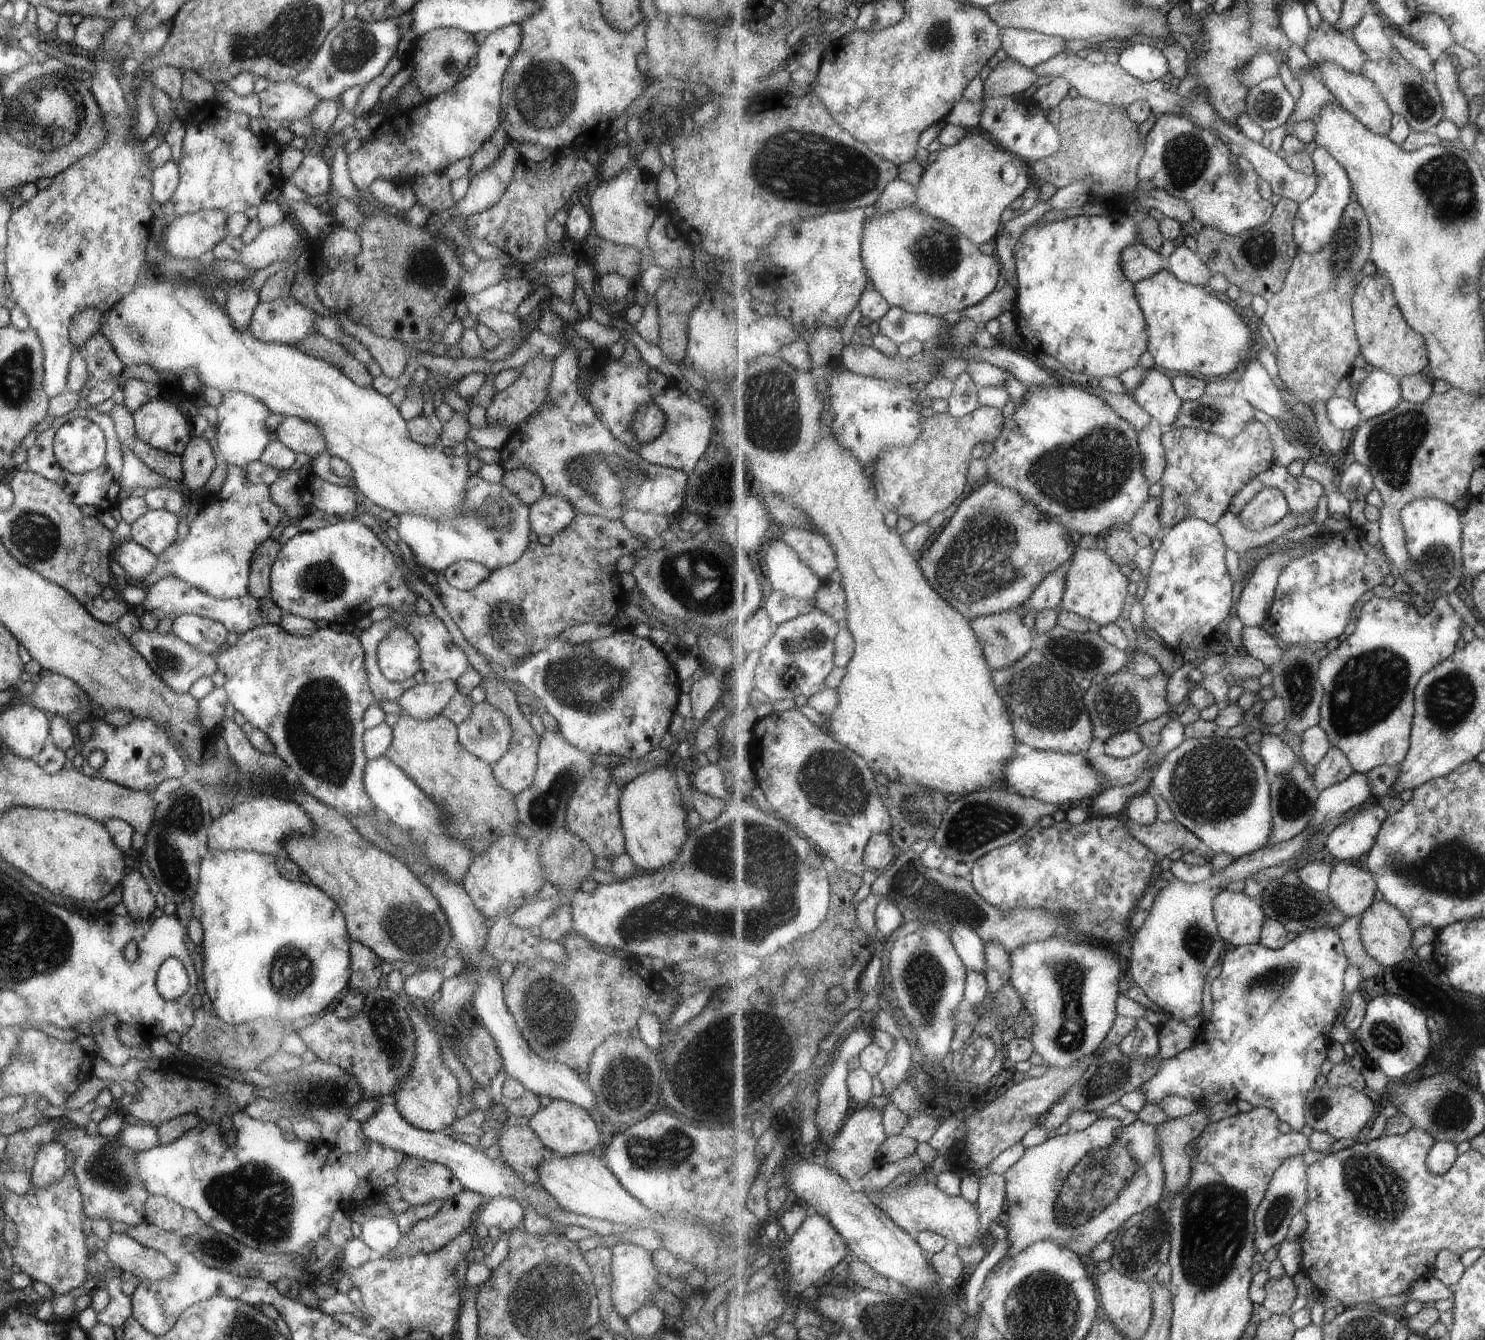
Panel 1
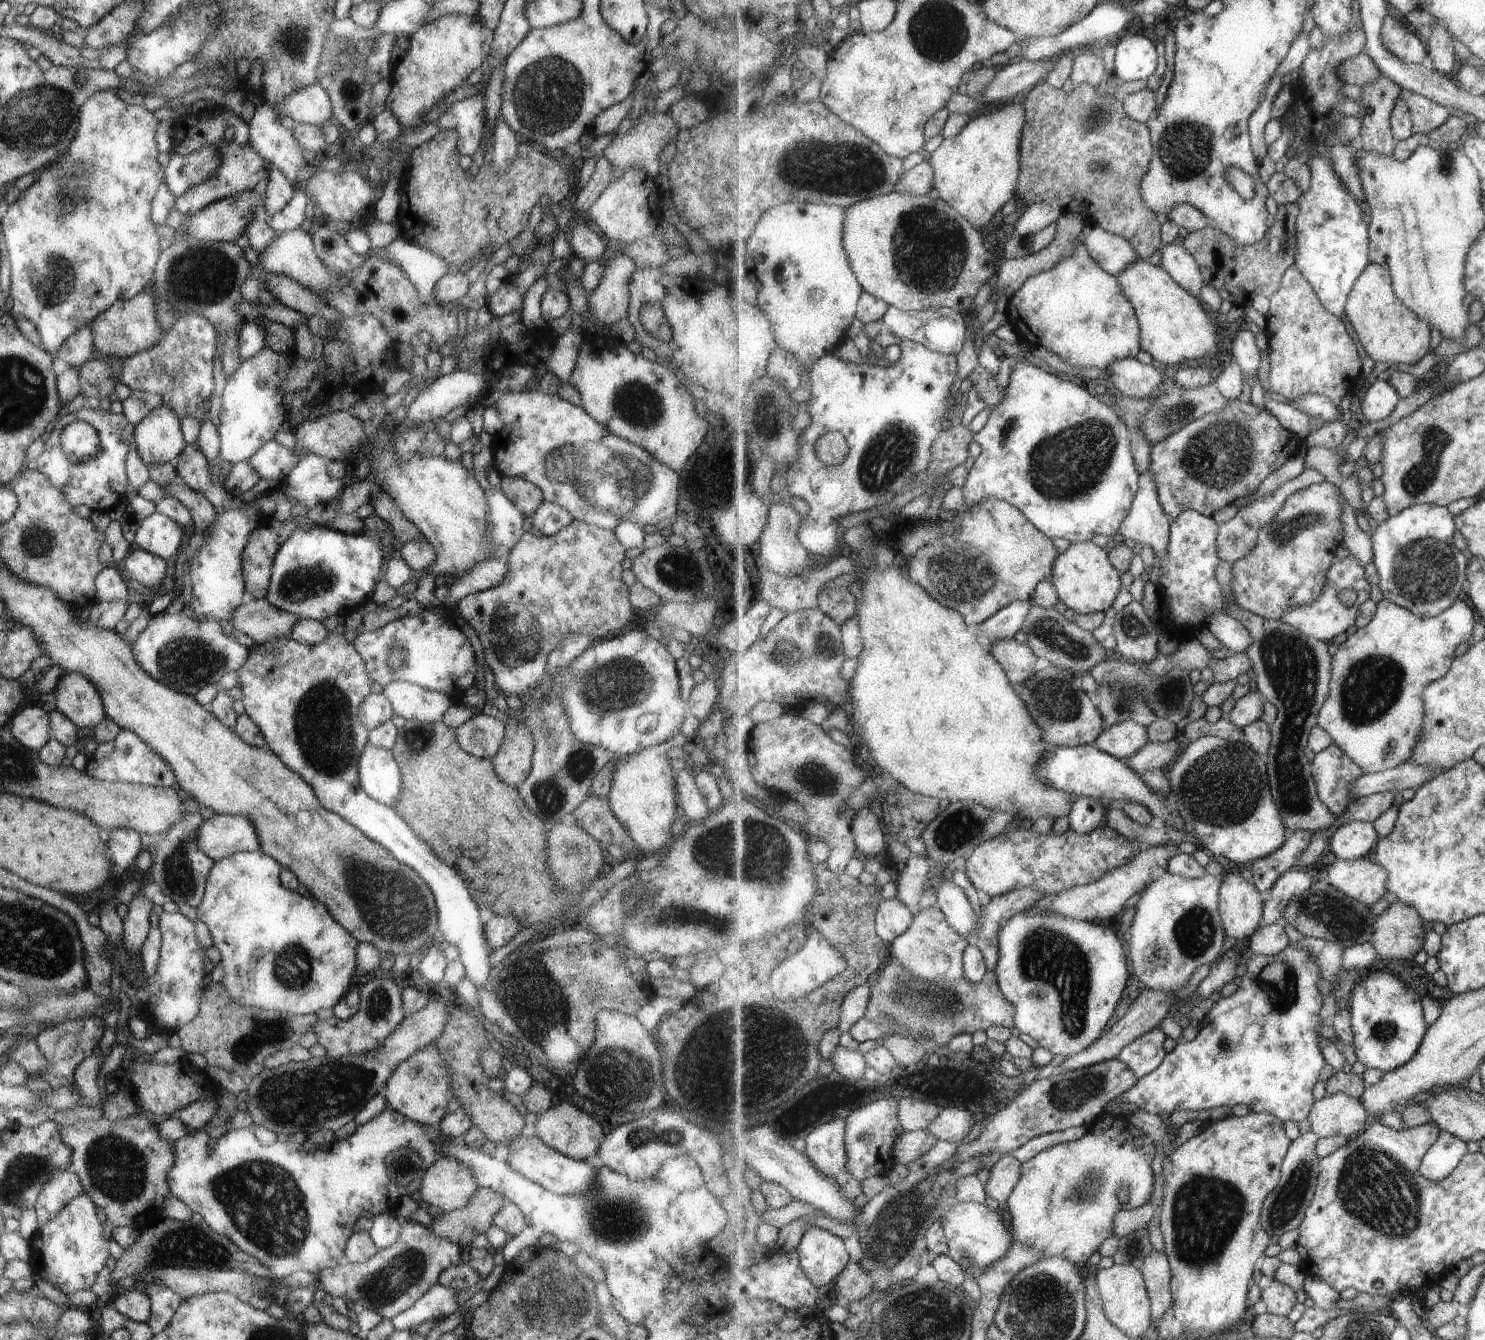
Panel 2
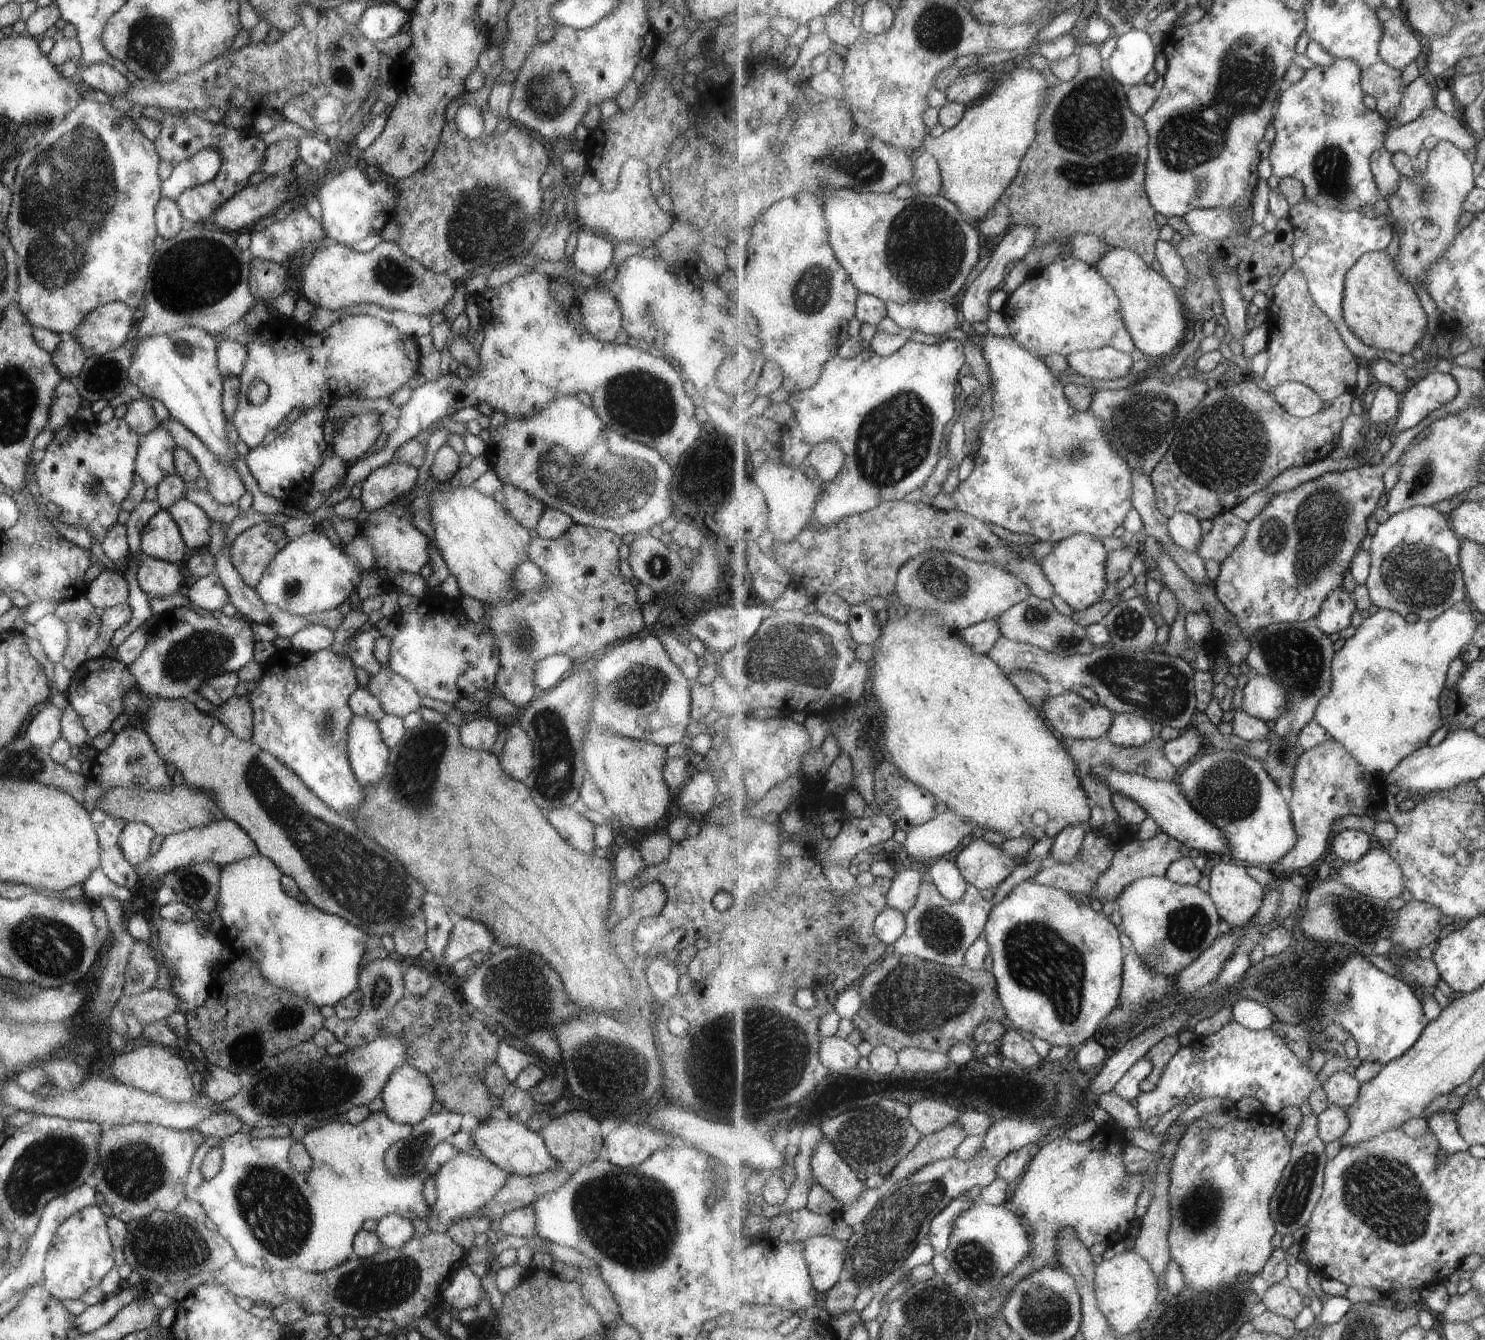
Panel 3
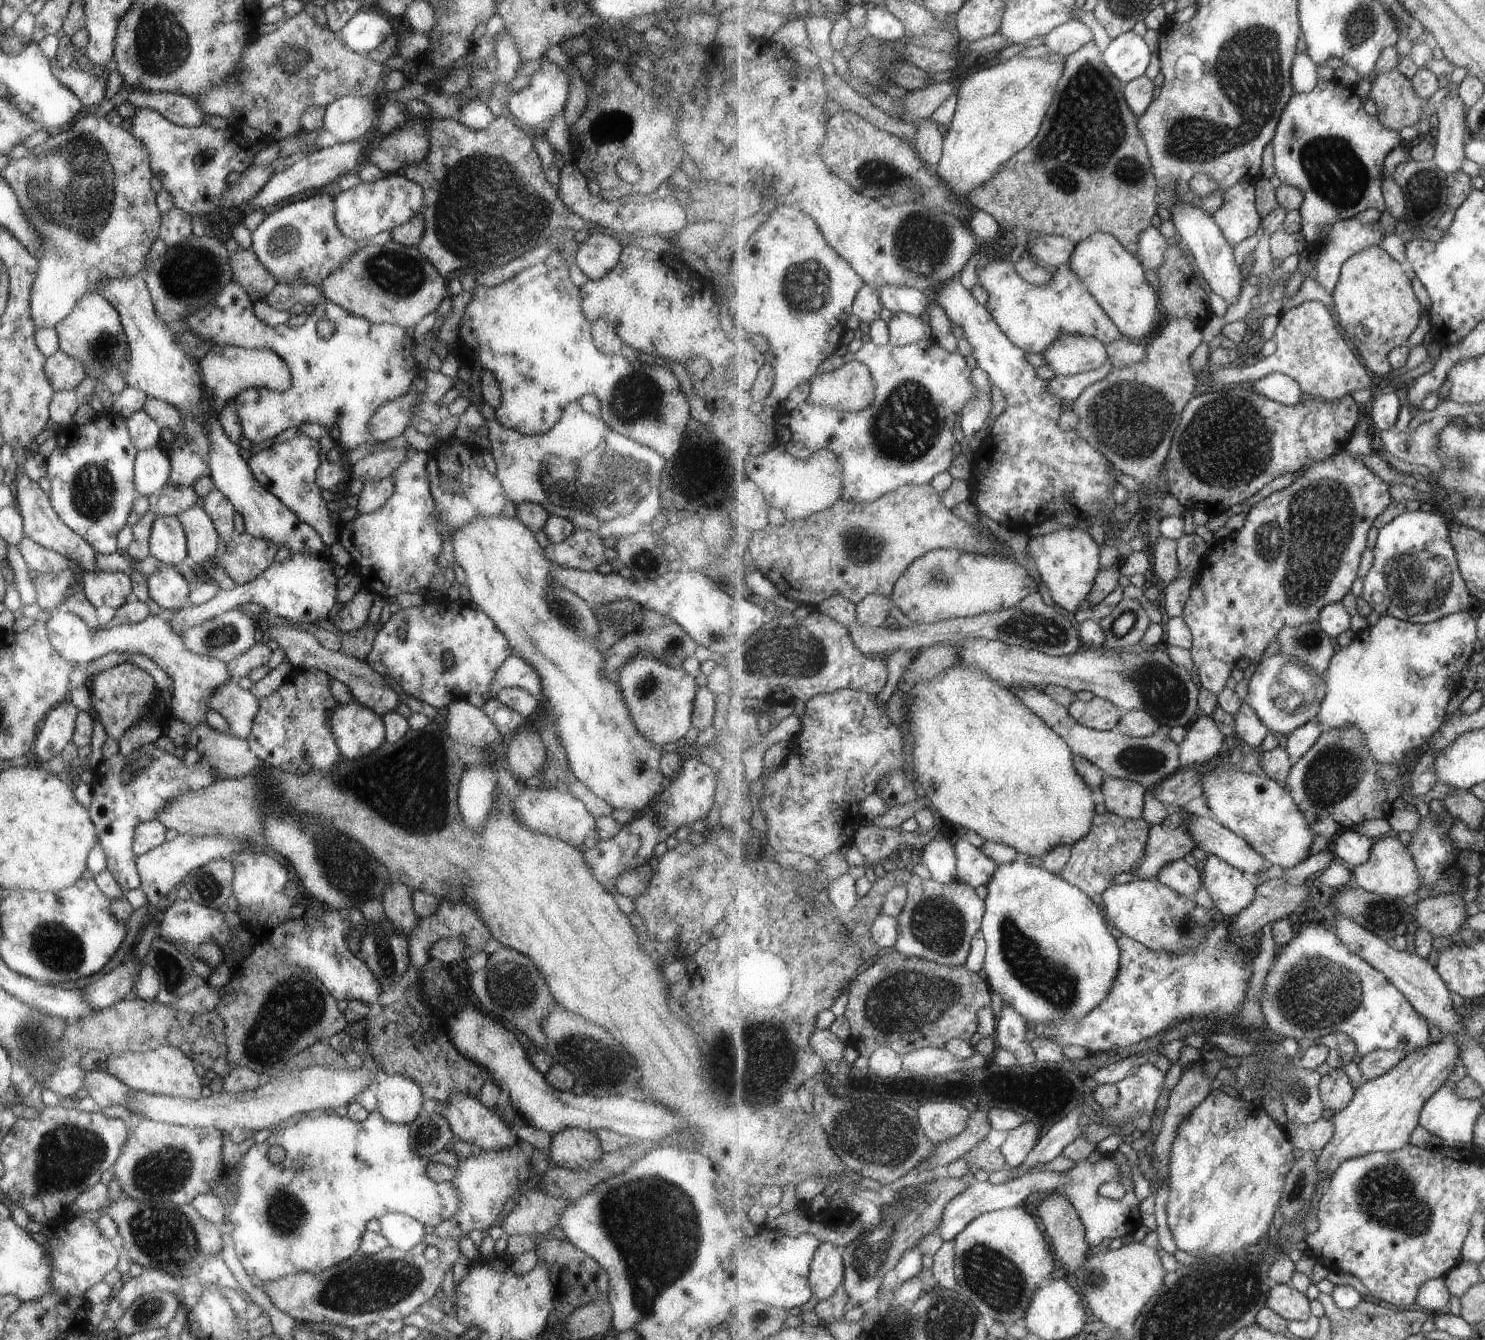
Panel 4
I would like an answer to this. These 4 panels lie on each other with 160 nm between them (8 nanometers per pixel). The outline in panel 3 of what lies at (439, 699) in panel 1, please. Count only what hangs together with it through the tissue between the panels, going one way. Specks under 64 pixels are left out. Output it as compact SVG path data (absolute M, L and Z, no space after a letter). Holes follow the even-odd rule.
M385 666L377 674L369 676L364 688L379 701L381 710L387 715L404 717L419 707L420 696L412 684L388 671Z

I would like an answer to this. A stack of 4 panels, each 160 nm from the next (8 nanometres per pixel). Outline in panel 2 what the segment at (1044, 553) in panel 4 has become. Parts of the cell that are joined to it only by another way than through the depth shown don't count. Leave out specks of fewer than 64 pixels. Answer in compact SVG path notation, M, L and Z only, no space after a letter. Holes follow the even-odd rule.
M1091 541L1072 543L1063 551L1054 562L1051 580L1067 608L1084 615L1105 612L1121 592L1121 573L1111 564L1108 548L1100 548Z

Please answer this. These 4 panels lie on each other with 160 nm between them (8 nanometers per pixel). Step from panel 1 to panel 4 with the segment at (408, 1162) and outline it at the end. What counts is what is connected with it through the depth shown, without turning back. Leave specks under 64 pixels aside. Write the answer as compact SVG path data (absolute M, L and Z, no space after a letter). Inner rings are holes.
M520 1141L510 1149L498 1151L479 1149L476 1154L460 1160L455 1168L455 1175L450 1181L451 1190L455 1189L460 1198L459 1210L451 1218L435 1226L433 1234L441 1240L457 1240L471 1230L487 1233L490 1227L497 1225L501 1210L503 1210L503 1203L513 1194L517 1194L521 1184L530 1178L529 1156L532 1151L532 1148Z

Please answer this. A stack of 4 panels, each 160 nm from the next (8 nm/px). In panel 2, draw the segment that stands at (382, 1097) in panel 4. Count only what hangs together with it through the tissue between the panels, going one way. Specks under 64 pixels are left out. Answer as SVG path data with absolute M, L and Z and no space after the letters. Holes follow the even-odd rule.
M432 1041L399 1063L388 1076L381 1092L387 1108L399 1112L404 1119L415 1124L433 1127L447 1114L445 1107L452 1097L448 1078L446 1062Z

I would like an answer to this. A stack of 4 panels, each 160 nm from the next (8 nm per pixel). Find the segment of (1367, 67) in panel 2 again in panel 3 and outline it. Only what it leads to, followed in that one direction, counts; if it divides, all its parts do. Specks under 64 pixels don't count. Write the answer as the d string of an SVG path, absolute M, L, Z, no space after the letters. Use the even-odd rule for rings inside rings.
M1381 60L1362 72L1362 87L1377 100L1377 110L1386 119L1396 118L1406 91L1404 71Z

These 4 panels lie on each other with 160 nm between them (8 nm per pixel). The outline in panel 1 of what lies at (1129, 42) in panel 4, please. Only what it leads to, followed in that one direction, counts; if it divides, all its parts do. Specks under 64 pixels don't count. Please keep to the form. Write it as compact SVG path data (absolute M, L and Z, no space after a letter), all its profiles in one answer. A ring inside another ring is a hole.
M1129 45L1120 57L1123 66L1131 76L1145 82L1161 81L1169 73L1169 62L1163 54L1162 45Z

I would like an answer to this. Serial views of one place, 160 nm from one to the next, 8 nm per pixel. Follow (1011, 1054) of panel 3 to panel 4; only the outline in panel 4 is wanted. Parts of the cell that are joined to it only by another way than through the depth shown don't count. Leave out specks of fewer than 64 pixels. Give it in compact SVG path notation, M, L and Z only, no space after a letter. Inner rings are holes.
M1003 1002L995 1034L996 1041L999 1047L1015 1053L1020 1065L1031 1065L1038 1061L1031 1043L1027 1042L1027 1032L1029 1028L1026 1018L1009 1003Z

